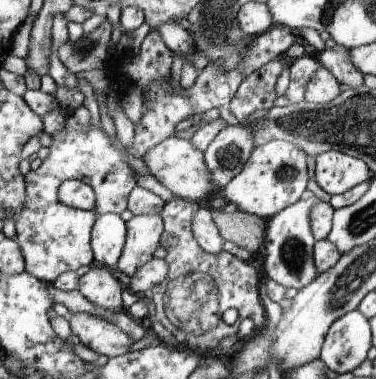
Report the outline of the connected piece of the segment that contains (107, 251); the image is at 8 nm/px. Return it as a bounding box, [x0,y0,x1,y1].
[93,213,127,268]

